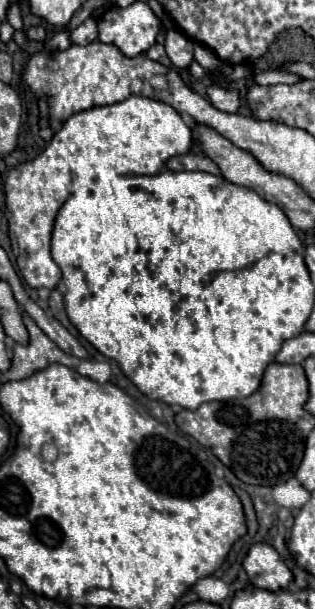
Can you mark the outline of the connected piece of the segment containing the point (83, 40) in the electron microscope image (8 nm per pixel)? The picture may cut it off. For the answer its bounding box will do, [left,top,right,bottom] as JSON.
[69,18,97,44]

